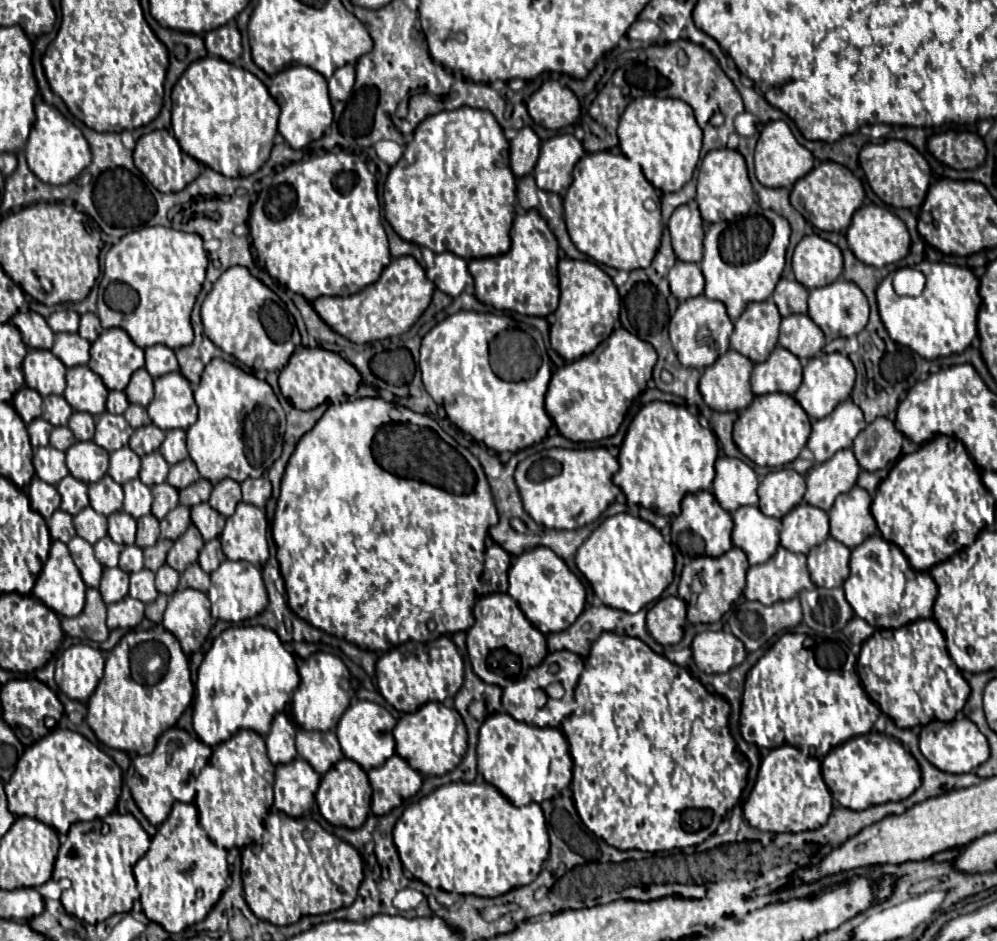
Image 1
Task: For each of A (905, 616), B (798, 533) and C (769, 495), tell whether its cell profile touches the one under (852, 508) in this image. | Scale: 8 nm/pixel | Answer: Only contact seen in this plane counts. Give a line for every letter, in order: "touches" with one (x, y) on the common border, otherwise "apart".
A: touches (863, 540)
B: touches (828, 524)
C: apart

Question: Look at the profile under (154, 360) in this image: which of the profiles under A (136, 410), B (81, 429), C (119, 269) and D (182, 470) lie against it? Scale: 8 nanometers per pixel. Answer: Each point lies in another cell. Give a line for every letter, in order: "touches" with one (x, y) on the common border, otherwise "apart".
A: apart
B: apart
C: touches (162, 344)
D: apart

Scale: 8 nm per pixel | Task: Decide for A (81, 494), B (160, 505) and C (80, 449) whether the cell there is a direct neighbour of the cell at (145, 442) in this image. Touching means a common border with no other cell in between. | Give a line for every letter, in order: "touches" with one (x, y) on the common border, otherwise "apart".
A: apart
B: apart
C: apart

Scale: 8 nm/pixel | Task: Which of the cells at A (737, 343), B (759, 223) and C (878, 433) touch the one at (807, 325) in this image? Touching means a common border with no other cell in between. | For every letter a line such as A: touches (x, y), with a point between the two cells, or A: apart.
A: touches (778, 331)
B: apart
C: apart

